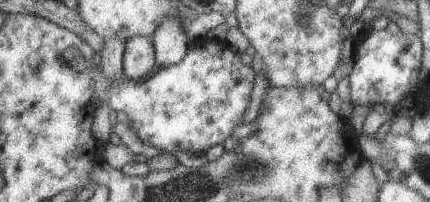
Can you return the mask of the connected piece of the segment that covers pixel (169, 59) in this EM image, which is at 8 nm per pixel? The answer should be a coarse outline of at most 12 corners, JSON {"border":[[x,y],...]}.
{"border":[[182,24],[156,29],[157,68],[180,63],[191,45]]}

